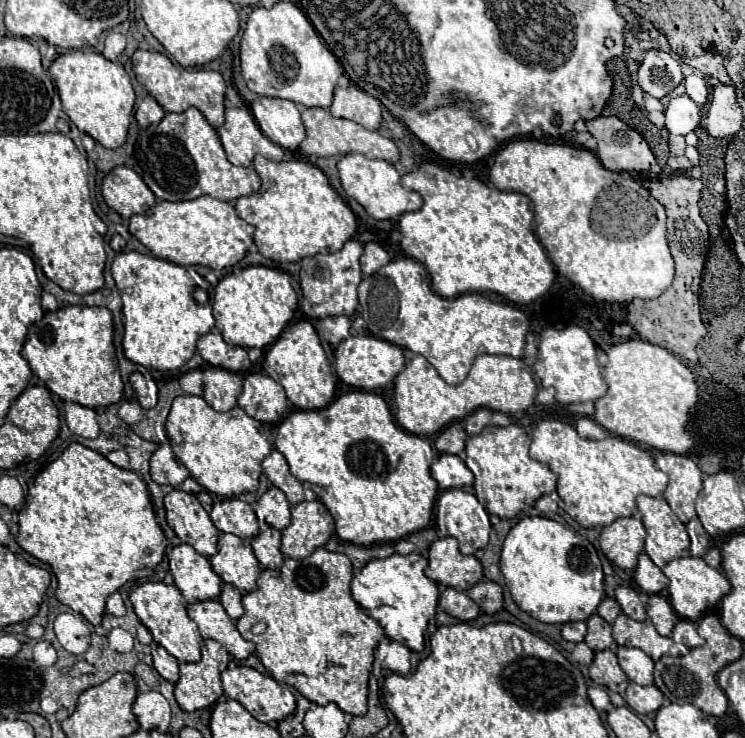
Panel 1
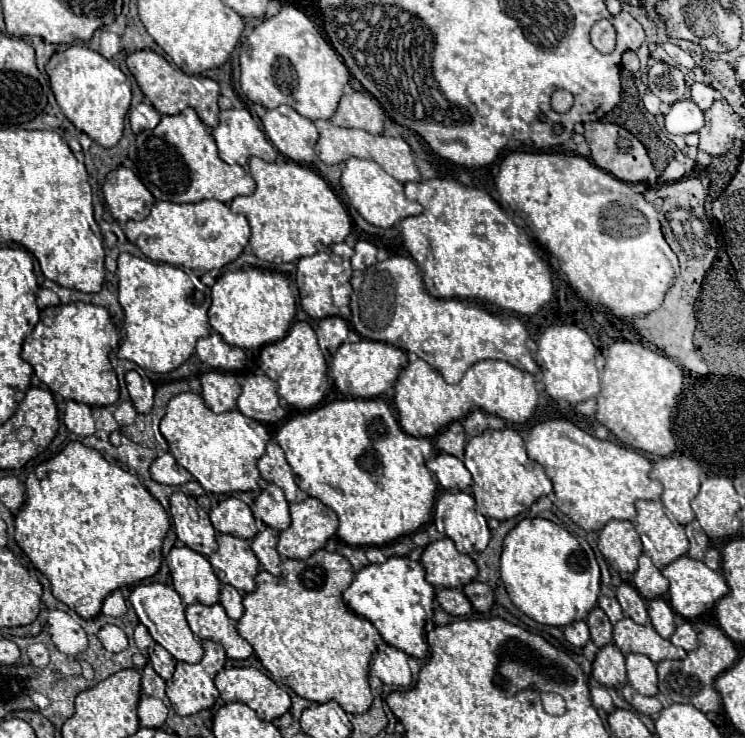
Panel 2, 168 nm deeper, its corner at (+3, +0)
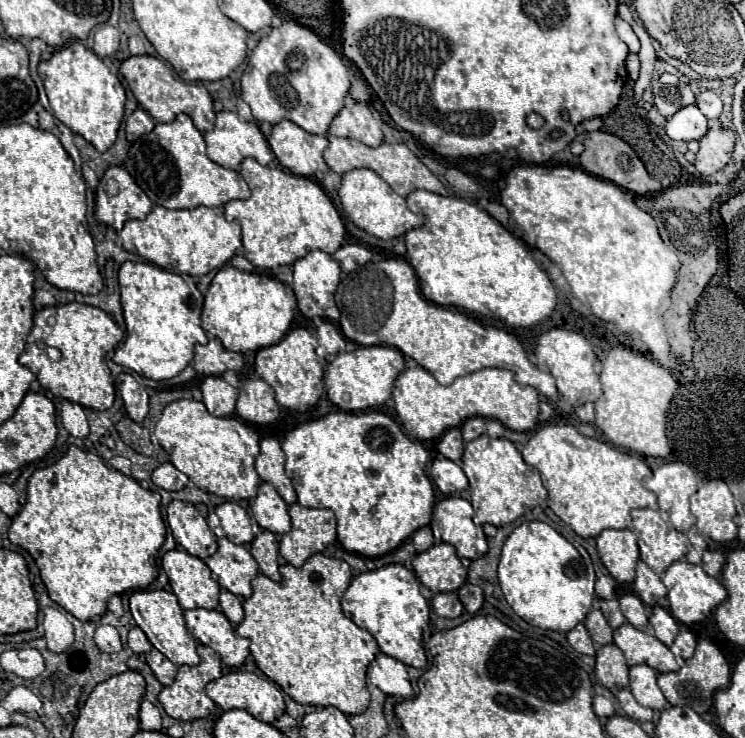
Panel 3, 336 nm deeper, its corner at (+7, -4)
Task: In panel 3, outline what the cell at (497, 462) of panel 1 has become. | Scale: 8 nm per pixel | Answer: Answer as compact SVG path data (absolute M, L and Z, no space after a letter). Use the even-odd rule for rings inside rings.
M483 434L477 440L465 444L463 472L469 478L471 504L475 510L475 520L479 524L511 524L513 520L523 516L525 510L535 508L547 498L547 490L541 482L539 472L523 462L521 452L507 438L489 438L487 434Z

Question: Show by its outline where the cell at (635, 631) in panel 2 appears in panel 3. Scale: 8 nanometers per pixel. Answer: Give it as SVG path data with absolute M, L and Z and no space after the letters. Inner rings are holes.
M623 624L613 632L613 642L621 648L629 666L649 664L657 672L677 672L679 664L673 652L655 636L645 634L631 624Z

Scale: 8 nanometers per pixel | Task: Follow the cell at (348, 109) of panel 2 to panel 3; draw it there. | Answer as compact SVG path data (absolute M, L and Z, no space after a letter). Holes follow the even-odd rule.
M355 102L351 108L343 108L329 126L331 136L355 138L367 146L379 146L383 142L381 116L377 116L369 104Z

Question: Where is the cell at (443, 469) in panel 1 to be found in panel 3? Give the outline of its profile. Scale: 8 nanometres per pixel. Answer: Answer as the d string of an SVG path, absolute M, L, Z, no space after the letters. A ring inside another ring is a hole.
M437 456L429 468L429 478L447 496L455 496L467 488L465 472L449 458Z

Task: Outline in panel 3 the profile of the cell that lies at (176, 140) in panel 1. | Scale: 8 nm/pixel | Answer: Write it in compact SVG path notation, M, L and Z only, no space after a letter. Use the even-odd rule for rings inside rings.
M179 114L169 124L157 124L149 134L135 140L123 166L151 202L165 208L225 206L229 200L251 196L251 190L241 174L225 170L209 160L203 134L195 128L187 114Z

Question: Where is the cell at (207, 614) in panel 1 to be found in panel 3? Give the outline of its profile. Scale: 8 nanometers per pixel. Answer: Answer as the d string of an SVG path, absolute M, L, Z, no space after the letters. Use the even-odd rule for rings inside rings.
M185 610L185 622L193 638L213 648L227 666L241 666L249 656L249 640L235 636L233 626L219 610Z

